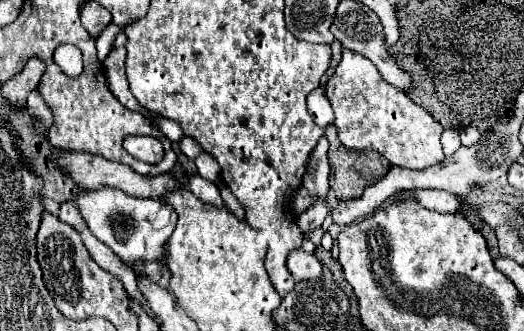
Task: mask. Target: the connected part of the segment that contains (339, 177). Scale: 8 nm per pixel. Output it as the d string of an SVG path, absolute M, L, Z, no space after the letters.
M335 126L325 128L329 140L331 190L339 200L359 198L361 192L389 172L389 162L375 150L345 150L337 138Z

